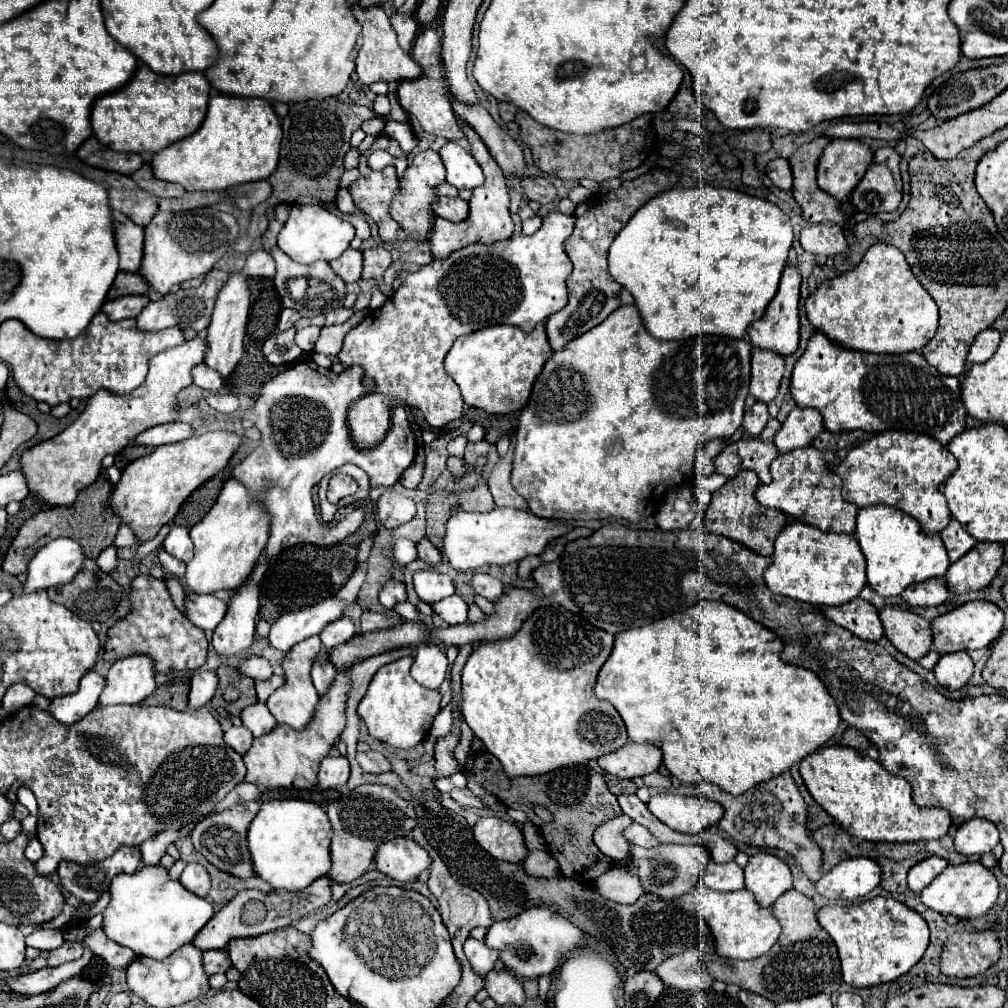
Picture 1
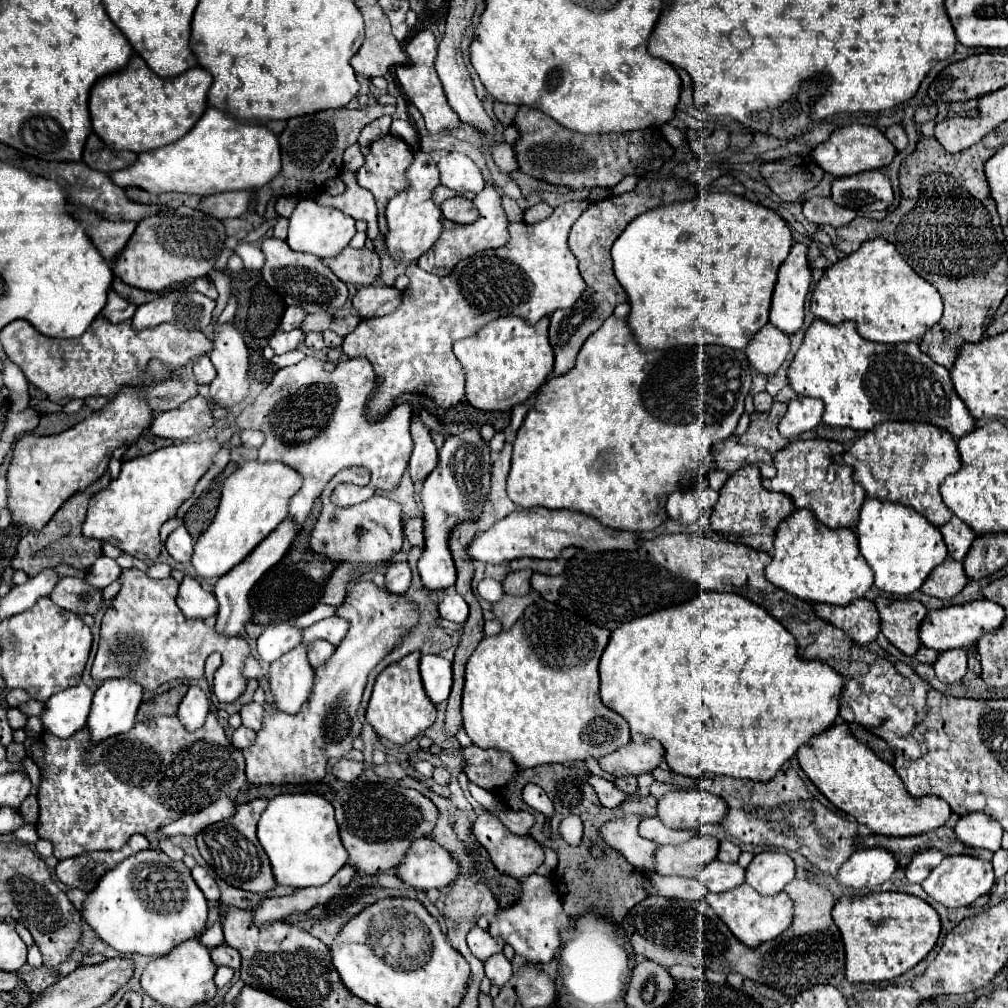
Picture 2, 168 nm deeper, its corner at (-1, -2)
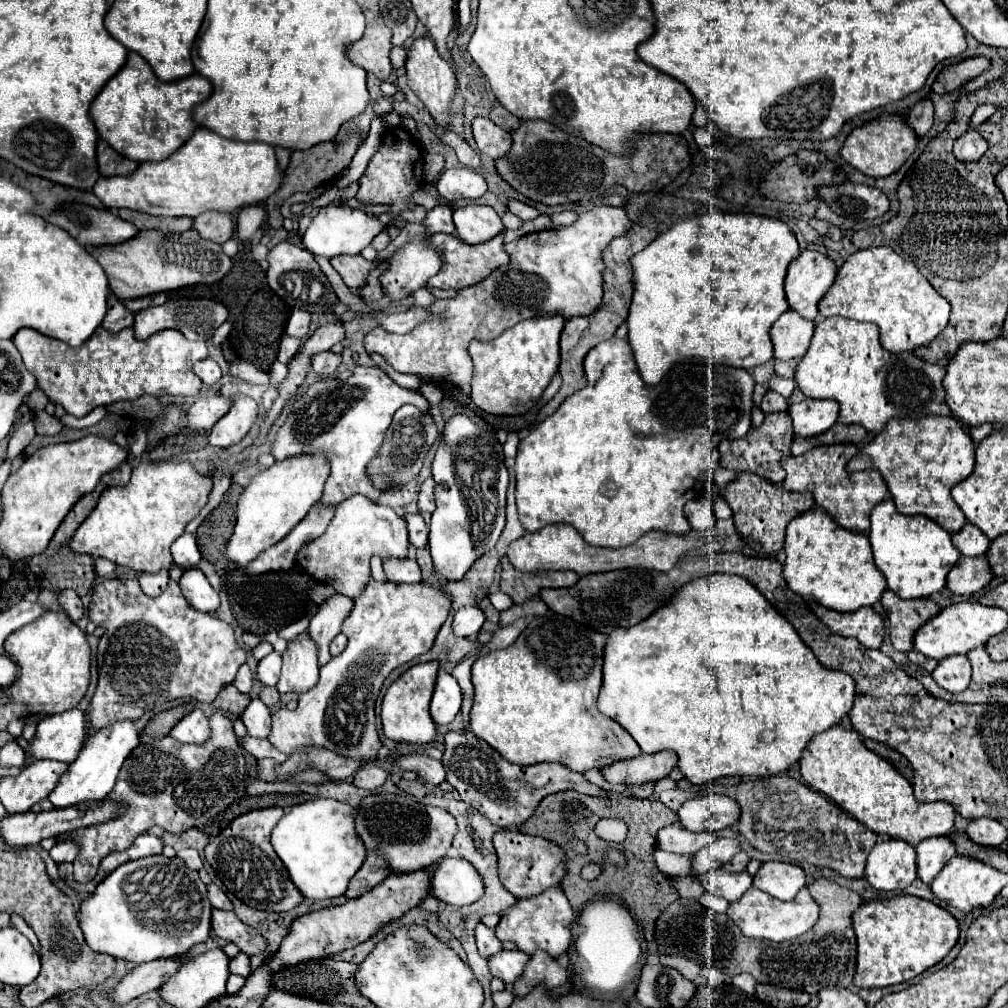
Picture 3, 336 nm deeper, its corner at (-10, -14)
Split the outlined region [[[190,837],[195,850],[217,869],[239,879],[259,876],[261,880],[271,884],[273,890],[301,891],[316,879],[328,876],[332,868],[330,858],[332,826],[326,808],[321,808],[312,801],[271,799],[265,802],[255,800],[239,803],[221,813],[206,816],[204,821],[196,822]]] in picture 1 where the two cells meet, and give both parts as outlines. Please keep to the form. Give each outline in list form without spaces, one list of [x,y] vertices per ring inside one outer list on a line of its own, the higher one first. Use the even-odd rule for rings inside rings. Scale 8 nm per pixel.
[[[302,799],[260,802],[257,816],[248,829],[254,873],[271,884],[273,890],[301,891],[316,879],[328,876],[332,868],[331,841],[332,826],[326,808]]]
[[[258,800],[239,803],[221,813],[217,812],[206,816],[204,821],[196,822],[190,834],[195,850],[201,853],[202,857],[205,857],[205,860],[209,861],[211,865],[229,875],[234,875],[239,879],[256,876],[248,847],[248,829],[259,809],[260,802]]]

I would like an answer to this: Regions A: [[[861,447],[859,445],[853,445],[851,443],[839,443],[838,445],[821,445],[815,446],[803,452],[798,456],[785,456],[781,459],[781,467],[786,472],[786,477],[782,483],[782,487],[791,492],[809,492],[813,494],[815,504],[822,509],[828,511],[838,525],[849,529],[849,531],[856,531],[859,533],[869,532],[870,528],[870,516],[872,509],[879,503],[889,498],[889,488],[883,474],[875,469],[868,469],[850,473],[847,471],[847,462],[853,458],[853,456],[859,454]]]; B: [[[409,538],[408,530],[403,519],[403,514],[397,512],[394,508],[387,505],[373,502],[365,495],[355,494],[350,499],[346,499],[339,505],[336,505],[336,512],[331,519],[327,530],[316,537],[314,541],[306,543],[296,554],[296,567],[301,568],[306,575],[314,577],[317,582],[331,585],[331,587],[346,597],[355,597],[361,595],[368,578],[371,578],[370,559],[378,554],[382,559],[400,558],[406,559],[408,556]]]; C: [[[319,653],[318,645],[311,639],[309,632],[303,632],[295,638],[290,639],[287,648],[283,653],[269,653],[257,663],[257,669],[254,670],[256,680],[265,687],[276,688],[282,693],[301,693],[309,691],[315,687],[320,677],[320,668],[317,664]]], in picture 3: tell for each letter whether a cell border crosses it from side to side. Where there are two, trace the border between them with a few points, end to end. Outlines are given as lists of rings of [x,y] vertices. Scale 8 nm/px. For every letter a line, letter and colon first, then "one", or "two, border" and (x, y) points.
A: one
B: one
C: two, border (282, 653), (280, 655), (281, 670), (276, 687)

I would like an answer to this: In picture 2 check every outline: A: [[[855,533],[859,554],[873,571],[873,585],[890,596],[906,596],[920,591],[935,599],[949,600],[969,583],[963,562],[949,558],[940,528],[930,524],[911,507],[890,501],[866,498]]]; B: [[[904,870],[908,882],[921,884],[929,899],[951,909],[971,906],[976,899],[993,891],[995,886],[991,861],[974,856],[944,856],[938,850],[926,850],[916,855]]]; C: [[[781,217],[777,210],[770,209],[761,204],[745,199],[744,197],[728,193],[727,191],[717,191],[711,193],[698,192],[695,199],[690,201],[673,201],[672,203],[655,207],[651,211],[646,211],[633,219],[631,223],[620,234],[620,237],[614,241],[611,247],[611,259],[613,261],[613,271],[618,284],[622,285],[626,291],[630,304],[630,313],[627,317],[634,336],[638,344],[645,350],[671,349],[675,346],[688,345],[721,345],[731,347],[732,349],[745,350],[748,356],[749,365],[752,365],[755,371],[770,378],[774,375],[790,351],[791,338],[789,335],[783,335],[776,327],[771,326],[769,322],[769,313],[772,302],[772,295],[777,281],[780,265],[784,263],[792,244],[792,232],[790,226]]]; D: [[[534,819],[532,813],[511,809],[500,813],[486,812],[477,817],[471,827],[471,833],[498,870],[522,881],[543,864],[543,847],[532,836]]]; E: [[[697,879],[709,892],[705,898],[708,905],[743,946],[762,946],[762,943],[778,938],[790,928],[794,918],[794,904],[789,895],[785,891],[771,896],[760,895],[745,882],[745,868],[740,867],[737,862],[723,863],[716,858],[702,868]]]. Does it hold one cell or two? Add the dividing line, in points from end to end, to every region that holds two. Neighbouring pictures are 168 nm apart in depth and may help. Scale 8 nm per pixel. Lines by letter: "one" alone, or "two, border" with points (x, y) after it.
A: two, border (948, 558), (928, 575), (919, 587), (919, 590)
B: two, border (945, 856), (921, 881), (921, 884)
C: two, border (768, 321), (746, 344), (745, 349)
D: two, border (496, 813), (501, 822), (514, 834), (527, 837), (531, 835)
E: two, border (744, 882), (724, 892), (709, 892)

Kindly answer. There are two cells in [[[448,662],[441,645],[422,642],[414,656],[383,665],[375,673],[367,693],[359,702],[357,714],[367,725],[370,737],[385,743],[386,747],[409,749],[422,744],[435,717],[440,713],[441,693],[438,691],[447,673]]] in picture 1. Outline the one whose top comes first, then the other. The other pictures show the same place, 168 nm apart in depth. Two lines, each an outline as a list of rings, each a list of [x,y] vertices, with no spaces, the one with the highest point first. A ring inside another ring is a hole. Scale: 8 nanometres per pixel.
[[[422,642],[416,647],[410,675],[421,686],[439,690],[446,677],[447,669],[447,656],[441,645]]]
[[[413,657],[402,659],[383,665],[375,673],[367,693],[359,702],[357,714],[367,725],[370,737],[385,743],[386,747],[395,749],[409,749],[422,744],[435,717],[440,713],[441,693],[438,690],[427,689],[417,683],[410,675]]]

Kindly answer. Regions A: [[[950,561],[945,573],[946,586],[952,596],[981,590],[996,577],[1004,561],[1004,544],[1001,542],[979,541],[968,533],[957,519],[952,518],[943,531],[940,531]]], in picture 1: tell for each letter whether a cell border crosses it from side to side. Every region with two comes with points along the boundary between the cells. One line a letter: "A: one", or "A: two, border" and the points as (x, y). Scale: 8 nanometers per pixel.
A: two, border (978, 544), (975, 544), (970, 551), (950, 564)

